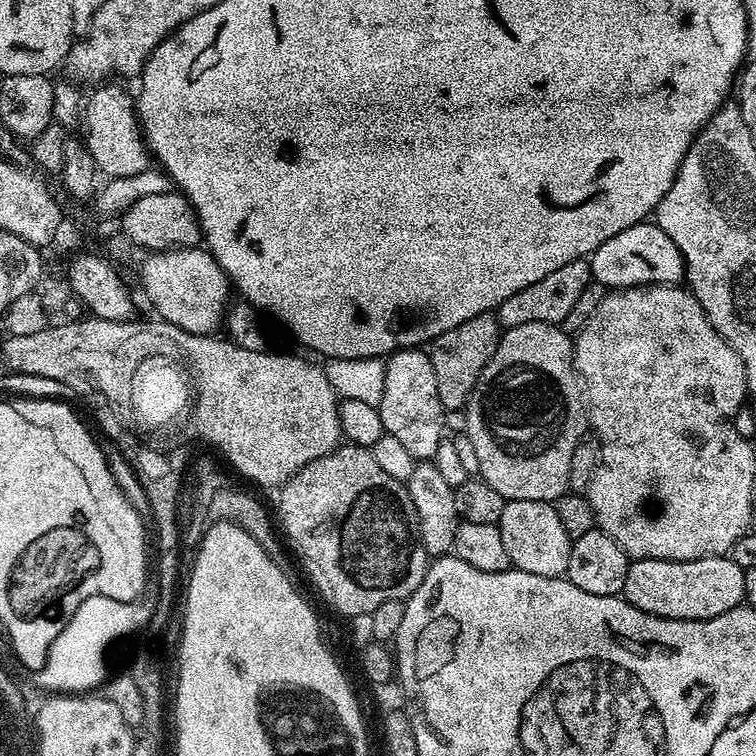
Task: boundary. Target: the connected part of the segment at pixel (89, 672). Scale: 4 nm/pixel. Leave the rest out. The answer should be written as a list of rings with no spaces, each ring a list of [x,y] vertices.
[[[105,596],[86,598],[86,602],[82,602],[82,606],[78,606],[74,618],[70,618],[70,622],[66,622],[66,630],[62,630],[62,634],[58,634],[58,638],[54,638],[48,651],[49,657],[62,656],[66,658],[66,678],[62,680],[48,679],[46,684],[49,693],[84,694],[89,690],[99,689],[105,683],[104,655],[107,654],[108,647],[115,640],[133,635],[128,629],[130,624],[120,624],[122,618],[118,618],[118,608],[120,606],[116,606],[114,598]]]

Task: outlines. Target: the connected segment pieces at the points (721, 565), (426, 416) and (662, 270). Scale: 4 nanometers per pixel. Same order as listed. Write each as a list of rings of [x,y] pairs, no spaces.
[[[728,556],[697,560],[632,560],[626,570],[623,599],[646,614],[675,620],[709,620],[744,604],[744,569]]]
[[[423,347],[403,348],[393,352],[384,360],[386,370],[386,390],[382,390],[382,402],[380,403],[380,417],[385,433],[393,436],[410,455],[413,461],[428,462],[435,457],[441,440],[445,439],[444,416],[446,409],[438,398],[438,381],[434,379],[434,366],[430,366],[430,358]]]
[[[645,222],[630,226],[630,230],[622,230],[622,234],[614,234],[594,250],[590,257],[592,278],[605,289],[637,288],[643,284],[675,284],[685,279],[684,256],[674,246],[674,238],[666,234],[655,222]]]

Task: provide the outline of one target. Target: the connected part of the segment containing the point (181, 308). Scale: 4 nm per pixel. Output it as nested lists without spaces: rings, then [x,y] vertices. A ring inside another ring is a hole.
[[[181,246],[145,257],[140,268],[140,284],[144,287],[145,298],[156,311],[153,313],[161,320],[199,336],[215,333],[219,324],[221,327],[229,303],[230,281],[211,252],[200,246]]]

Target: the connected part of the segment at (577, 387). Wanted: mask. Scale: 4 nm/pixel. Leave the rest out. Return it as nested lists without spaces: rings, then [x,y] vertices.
[[[546,322],[507,329],[462,415],[478,457],[479,479],[498,490],[505,502],[554,502],[565,495],[574,446],[590,428],[582,381],[576,373],[573,337],[561,325]]]

